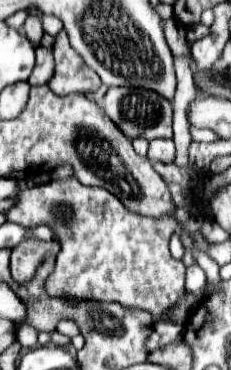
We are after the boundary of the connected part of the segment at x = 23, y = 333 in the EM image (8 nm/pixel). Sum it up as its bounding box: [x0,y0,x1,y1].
[17,324,38,347]

